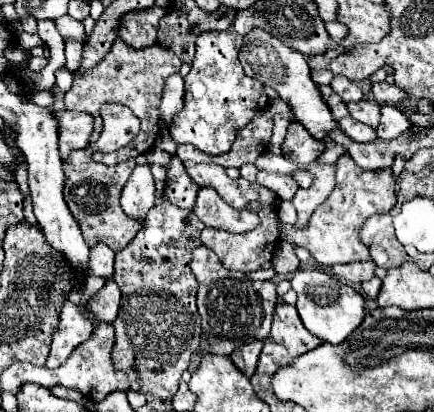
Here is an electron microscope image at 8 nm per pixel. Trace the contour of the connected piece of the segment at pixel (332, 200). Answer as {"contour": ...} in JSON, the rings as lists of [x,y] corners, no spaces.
{"contour":[[[342,154],[336,162],[336,186],[326,198],[326,202],[322,202],[314,210],[308,228],[294,236],[294,228],[290,224],[280,224],[282,240],[292,242],[296,246],[304,246],[324,266],[370,260],[366,246],[362,246],[362,240],[358,238],[358,230],[362,228],[362,222],[366,222],[366,218],[394,208],[396,204],[394,186],[396,182],[392,178],[392,168],[362,170],[360,166],[354,164],[350,154]]]}

